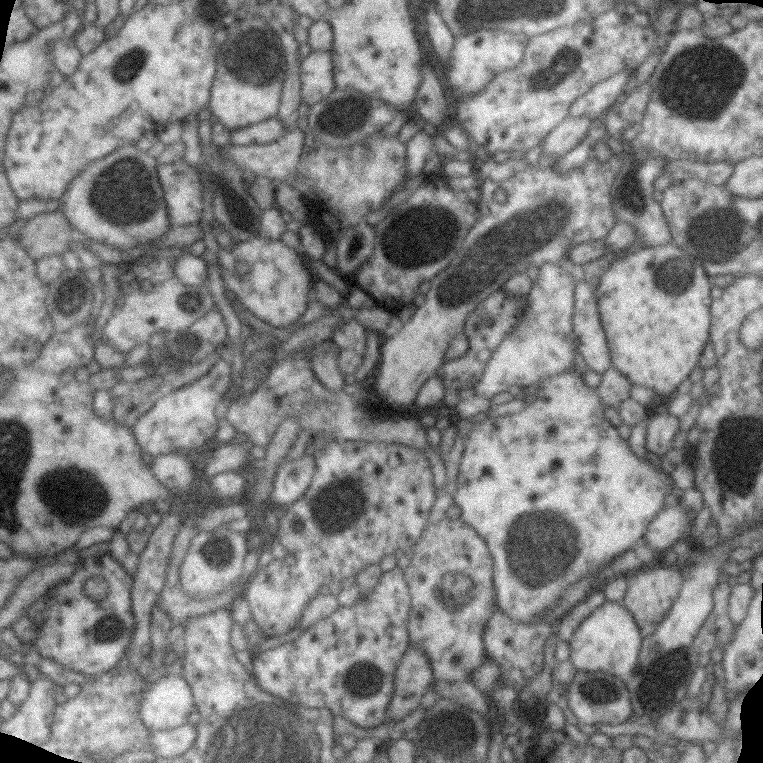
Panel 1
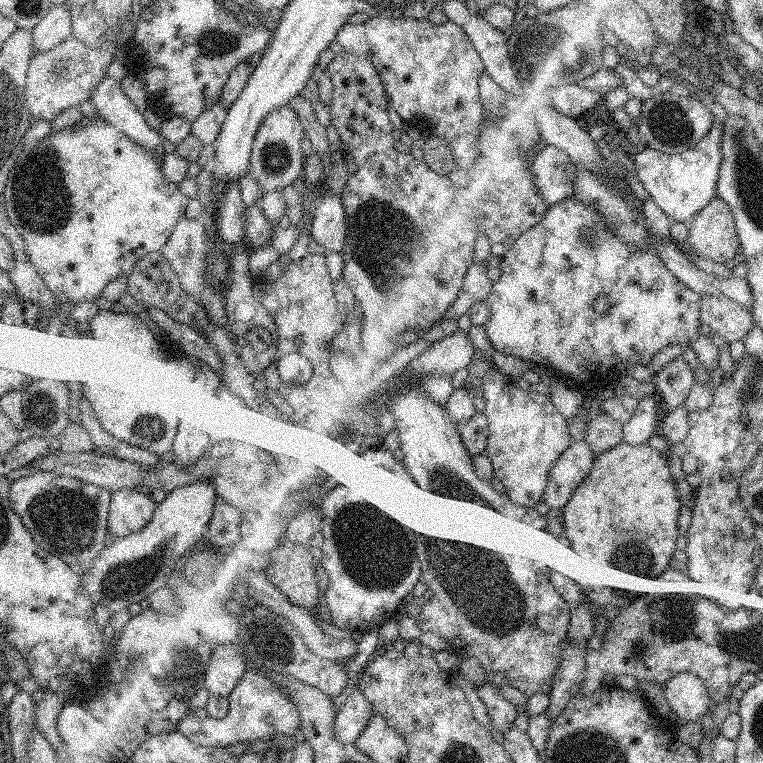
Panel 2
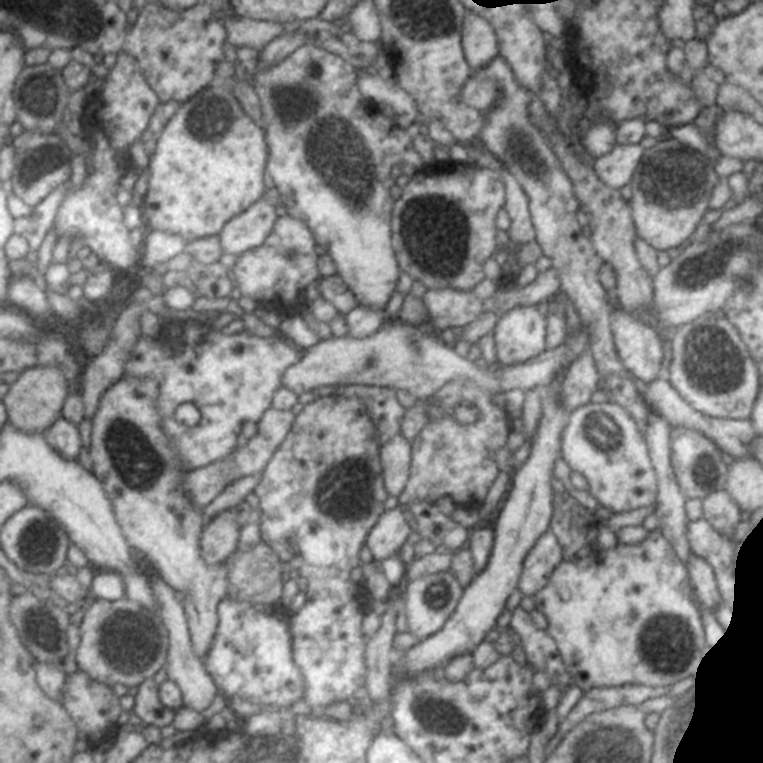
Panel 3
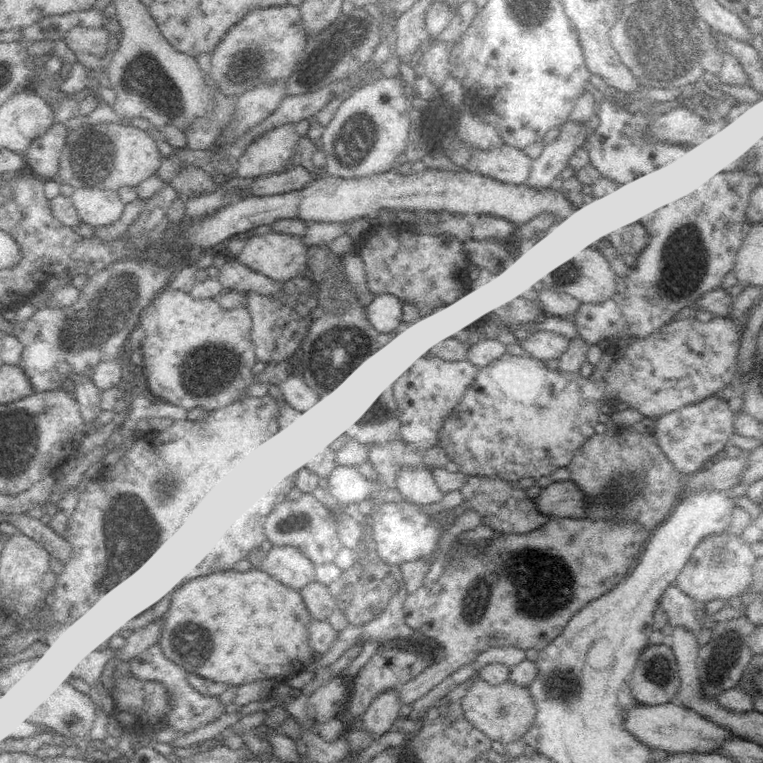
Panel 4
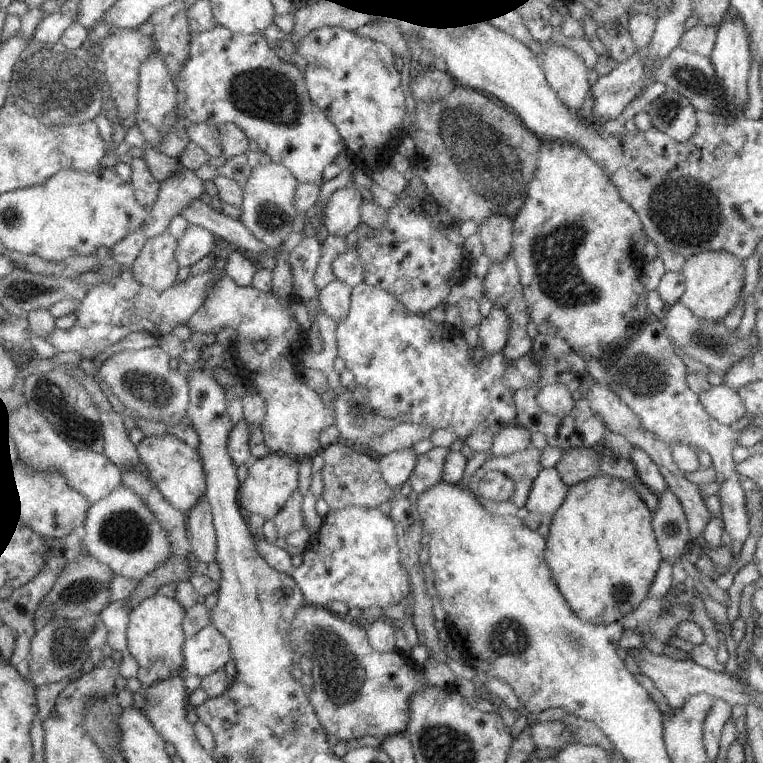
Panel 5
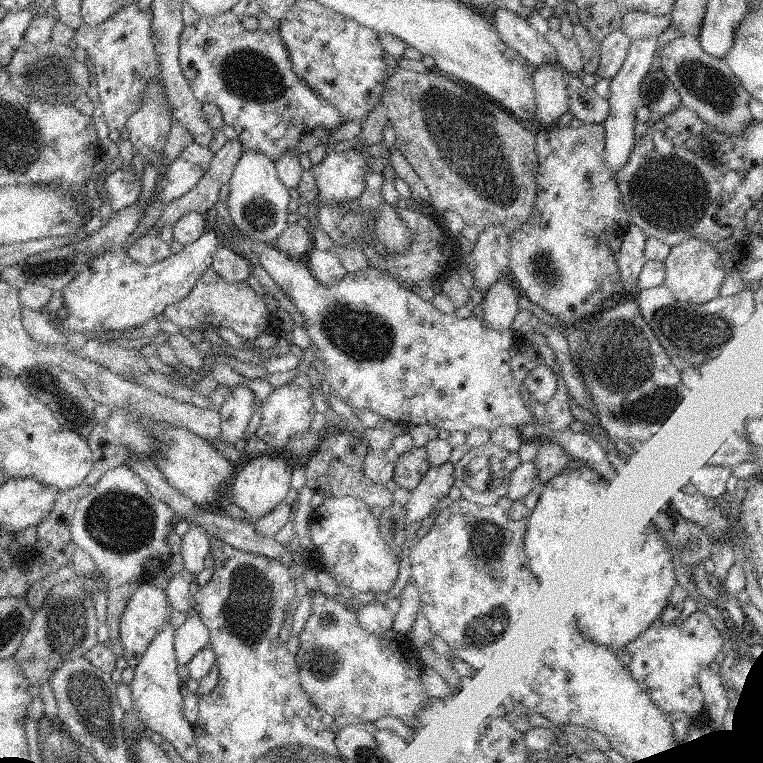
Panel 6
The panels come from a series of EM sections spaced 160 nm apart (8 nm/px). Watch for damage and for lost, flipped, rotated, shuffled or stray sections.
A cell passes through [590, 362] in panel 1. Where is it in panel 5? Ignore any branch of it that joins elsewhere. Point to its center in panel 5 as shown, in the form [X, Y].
[547, 493]

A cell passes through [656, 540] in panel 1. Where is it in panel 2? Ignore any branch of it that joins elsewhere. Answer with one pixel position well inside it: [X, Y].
[732, 322]

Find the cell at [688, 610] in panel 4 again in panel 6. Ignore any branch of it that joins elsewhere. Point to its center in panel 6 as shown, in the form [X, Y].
[614, 48]

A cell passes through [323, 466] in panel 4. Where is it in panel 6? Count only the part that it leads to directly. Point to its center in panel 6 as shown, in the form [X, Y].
[411, 467]

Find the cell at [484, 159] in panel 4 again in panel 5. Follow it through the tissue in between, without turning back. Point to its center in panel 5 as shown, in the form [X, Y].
[198, 242]

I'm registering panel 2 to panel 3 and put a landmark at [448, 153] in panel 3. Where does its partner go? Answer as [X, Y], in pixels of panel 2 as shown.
[381, 636]

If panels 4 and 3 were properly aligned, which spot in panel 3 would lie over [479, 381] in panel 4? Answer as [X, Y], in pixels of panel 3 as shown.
[365, 469]

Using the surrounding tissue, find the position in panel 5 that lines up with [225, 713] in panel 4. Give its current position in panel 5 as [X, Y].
[693, 558]

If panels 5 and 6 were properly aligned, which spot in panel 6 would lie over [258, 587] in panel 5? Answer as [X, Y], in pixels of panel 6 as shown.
[244, 575]

